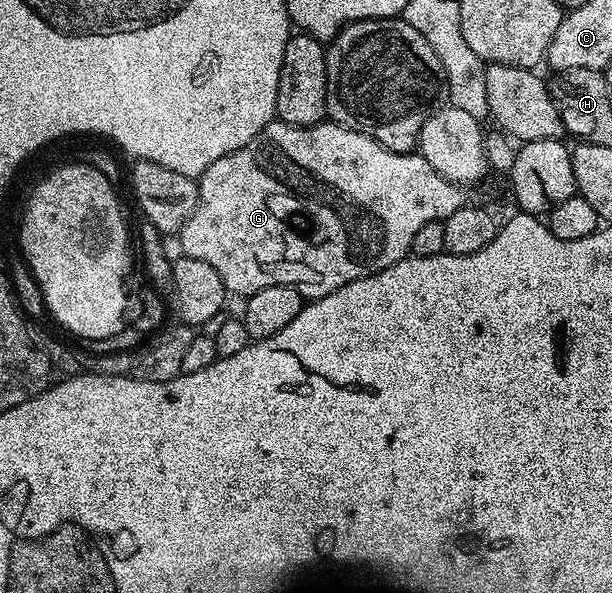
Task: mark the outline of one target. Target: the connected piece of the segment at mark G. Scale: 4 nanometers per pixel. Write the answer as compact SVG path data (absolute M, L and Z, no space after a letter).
M273 121L267 123L253 139L246 141L246 145L237 151L231 151L226 157L218 157L214 165L210 165L198 176L200 189L200 204L194 209L194 213L186 221L186 225L178 232L181 252L184 255L194 257L198 261L206 261L222 277L222 285L225 292L241 297L247 297L258 293L262 289L270 289L270 285L286 285L302 289L305 300L320 299L326 293L334 293L334 289L342 289L350 281L358 281L362 277L370 277L398 261L409 258L412 242L422 229L430 221L442 221L454 213L454 209L465 206L465 188L459 183L452 183L446 177L442 177L435 171L424 156L419 153L394 153L386 149L378 141L374 141L368 135L358 133L354 129L344 127L341 123L325 121L315 123L313 127L295 127L289 123Z

